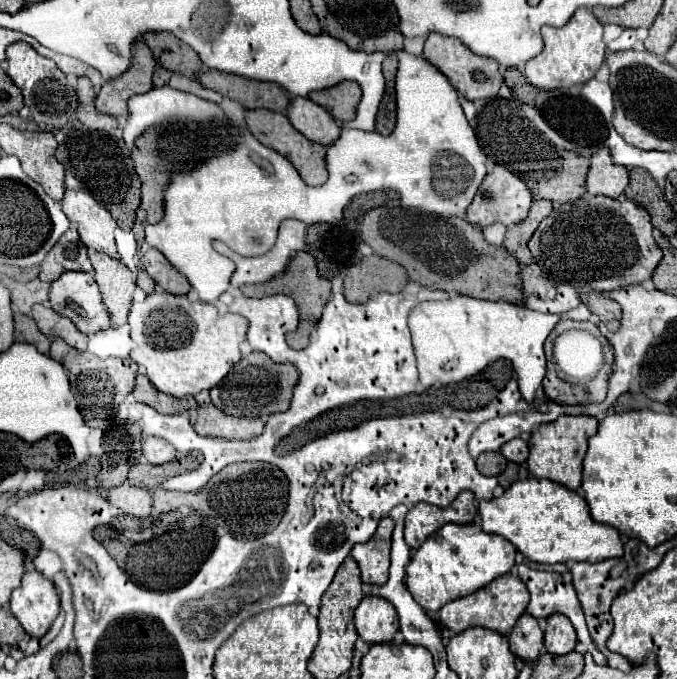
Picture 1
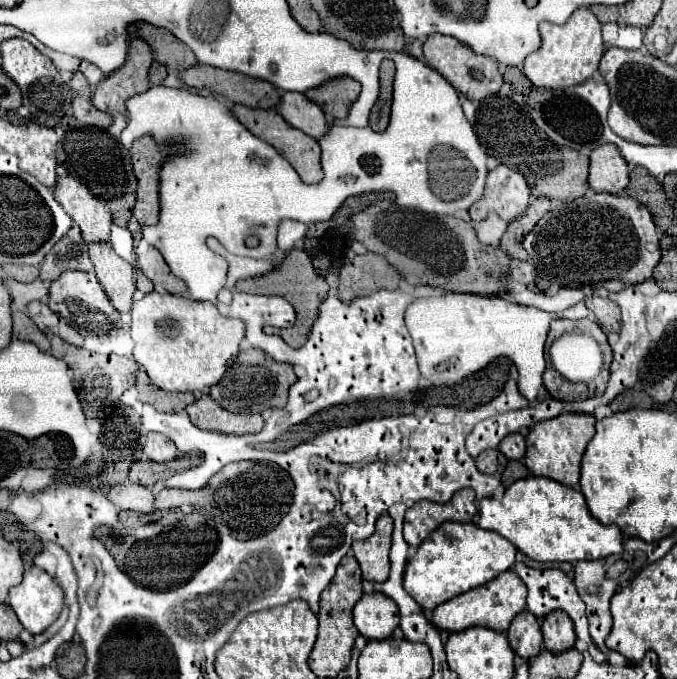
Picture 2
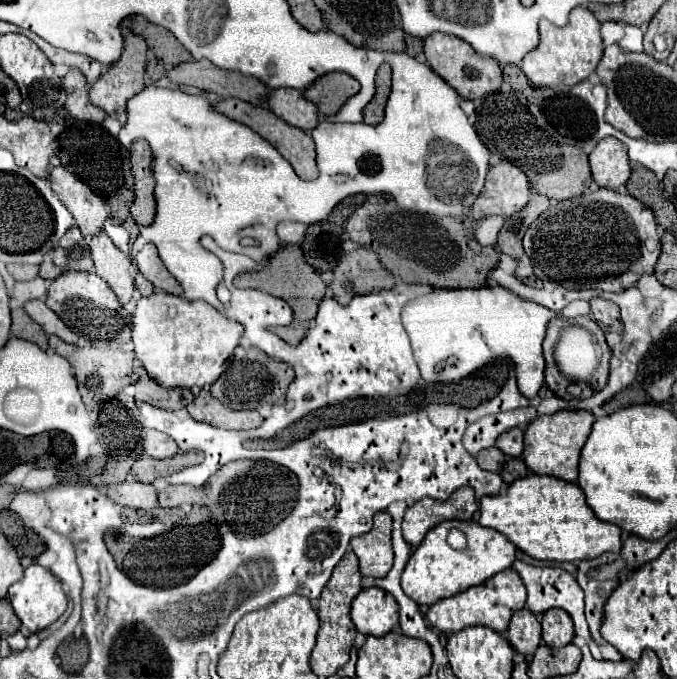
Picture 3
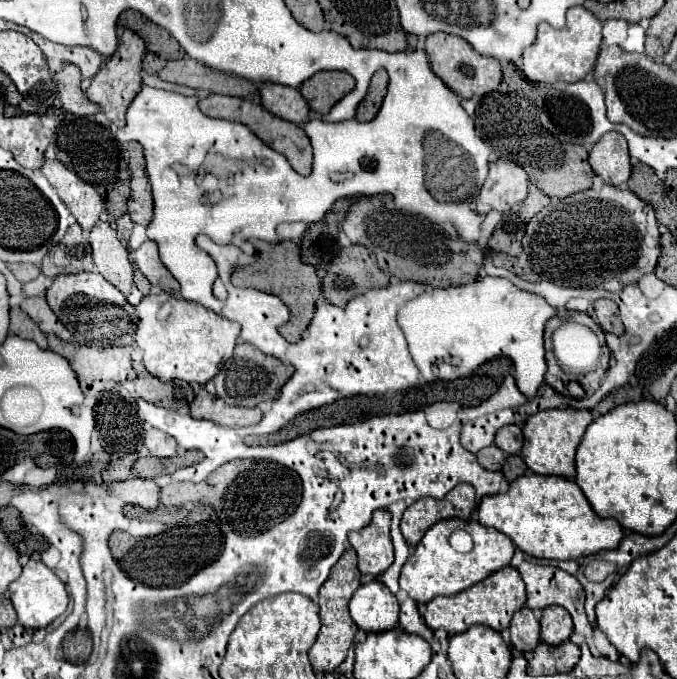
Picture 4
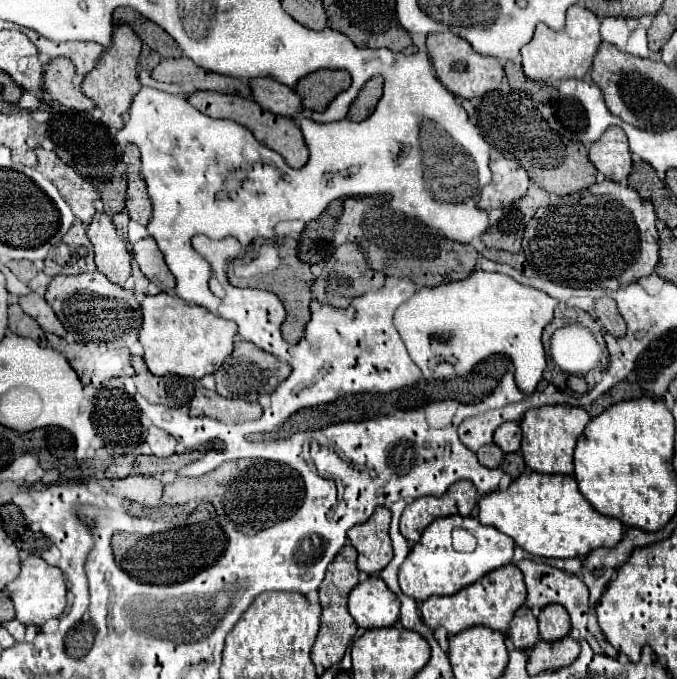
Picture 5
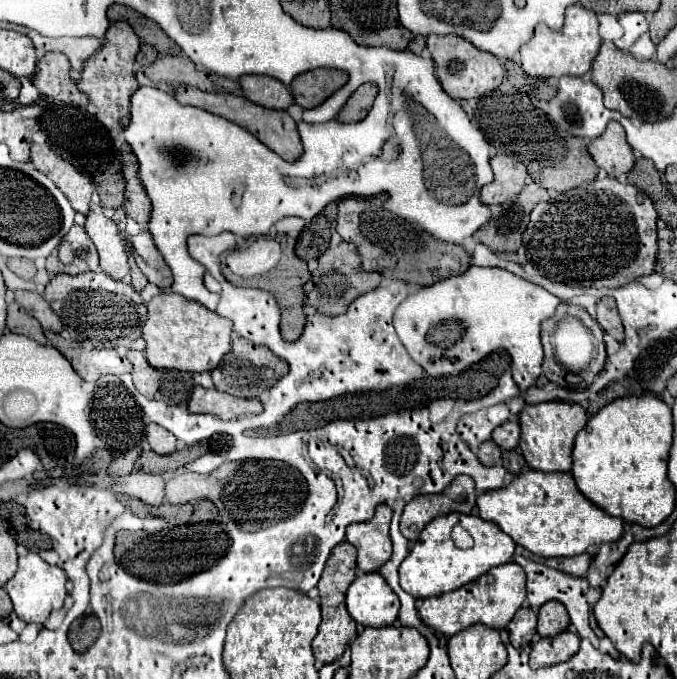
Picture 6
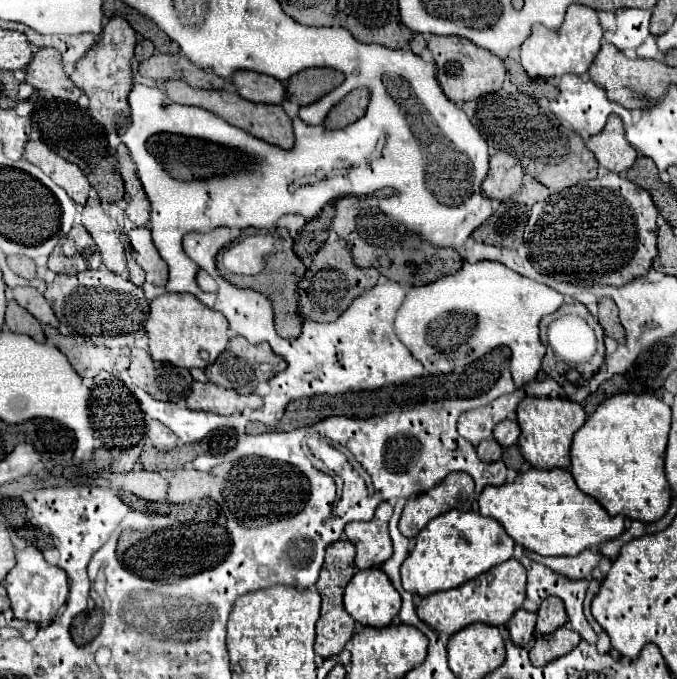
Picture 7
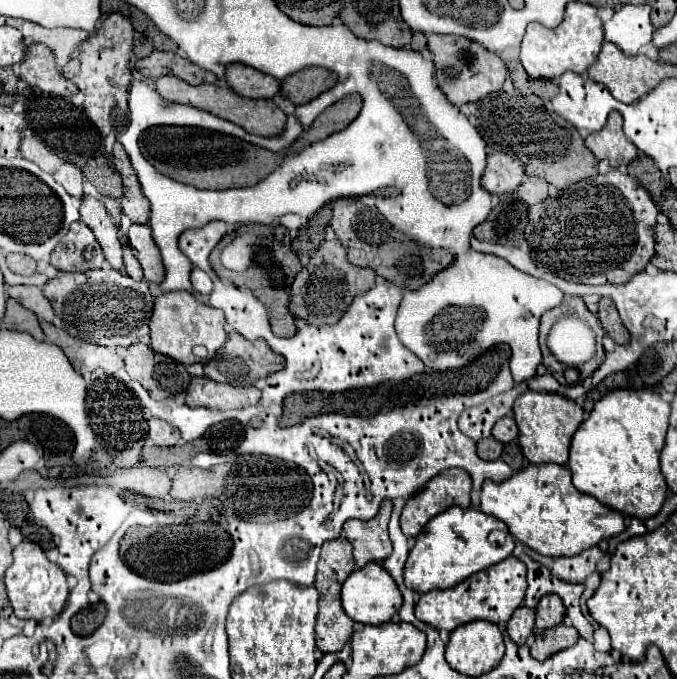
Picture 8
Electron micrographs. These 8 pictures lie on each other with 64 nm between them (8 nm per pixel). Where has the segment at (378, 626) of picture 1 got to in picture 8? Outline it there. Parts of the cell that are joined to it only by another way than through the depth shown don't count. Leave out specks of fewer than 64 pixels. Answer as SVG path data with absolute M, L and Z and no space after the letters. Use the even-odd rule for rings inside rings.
M370 562L364 568L356 568L342 586L342 608L354 622L374 626L390 622L392 616L398 614L400 606L402 606L402 594L396 588L392 576L380 564Z

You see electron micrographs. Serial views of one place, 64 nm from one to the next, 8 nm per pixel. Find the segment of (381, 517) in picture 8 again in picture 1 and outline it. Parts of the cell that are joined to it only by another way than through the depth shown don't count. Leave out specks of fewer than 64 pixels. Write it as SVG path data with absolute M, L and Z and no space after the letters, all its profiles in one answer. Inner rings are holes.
M382 518L372 540L366 544L356 544L352 548L352 558L362 570L362 582L382 586L388 580L390 566L390 538L394 522L392 518Z

